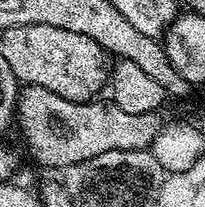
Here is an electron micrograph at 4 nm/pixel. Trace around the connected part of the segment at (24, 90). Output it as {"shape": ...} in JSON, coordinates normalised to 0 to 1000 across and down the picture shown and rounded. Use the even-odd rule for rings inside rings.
{"shape":[[[122,406],[83,454],[88,614],[132,643],[161,749],[244,807],[366,812],[376,787],[498,758],[498,739],[561,729],[698,729],[737,715],[790,609],[785,560],[732,546],[615,546],[541,488],[366,498],[322,469],[283,469],[215,415]]]}

